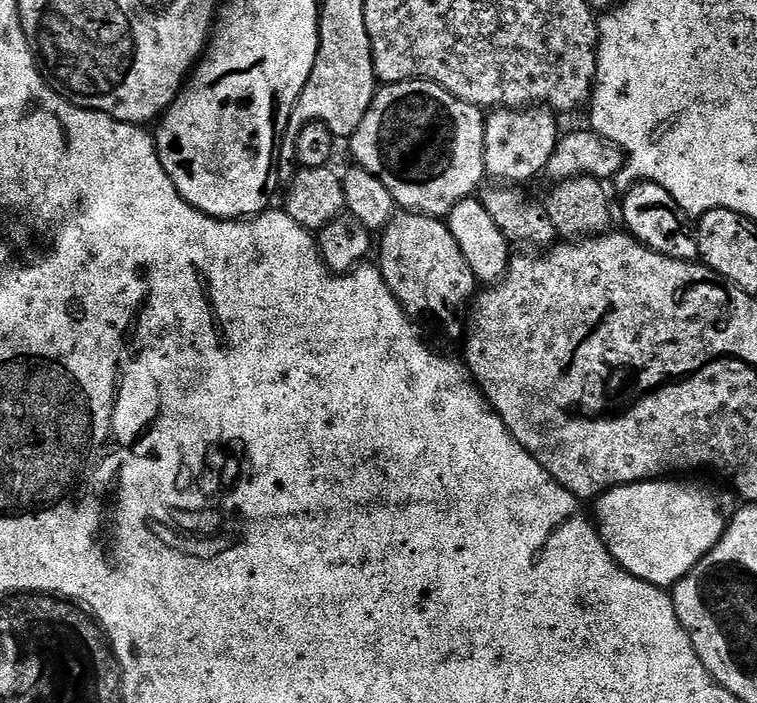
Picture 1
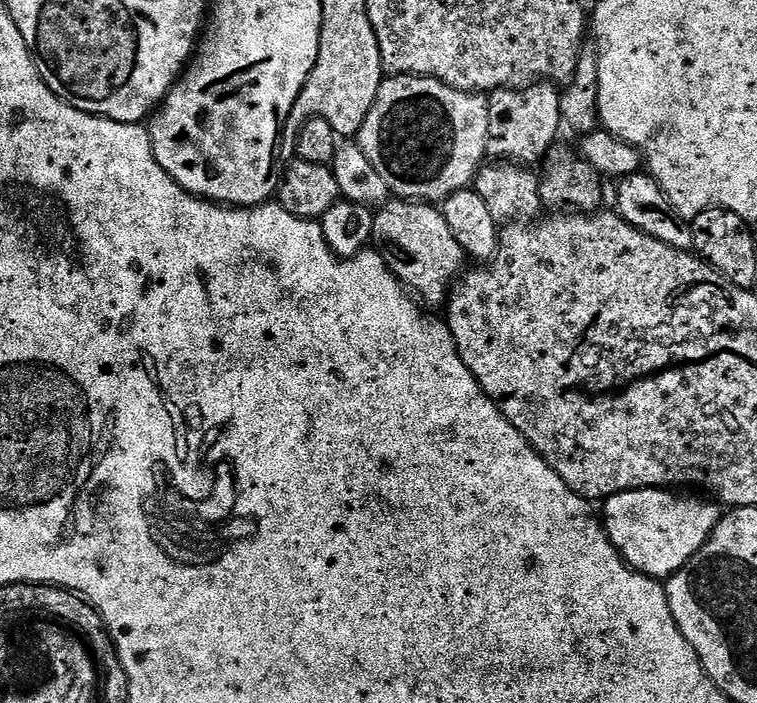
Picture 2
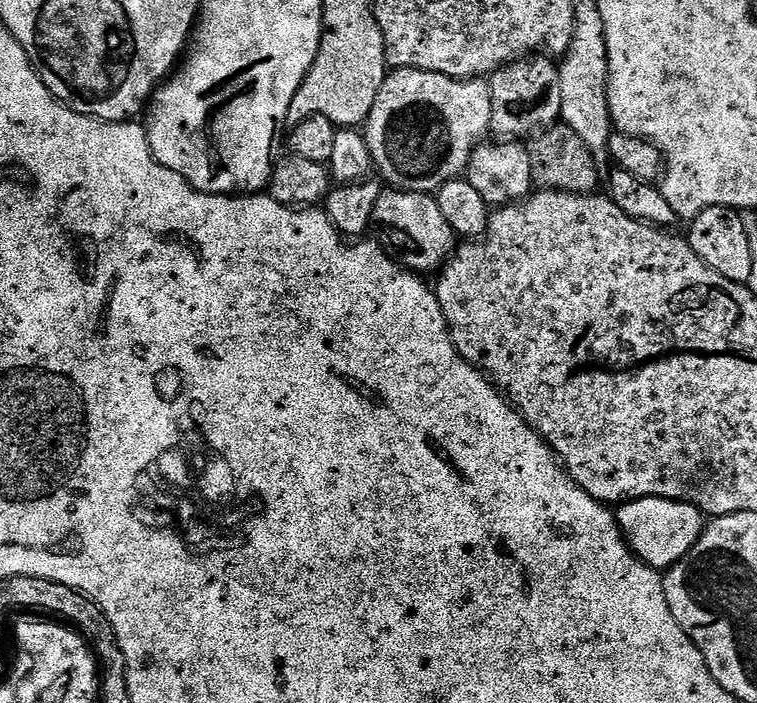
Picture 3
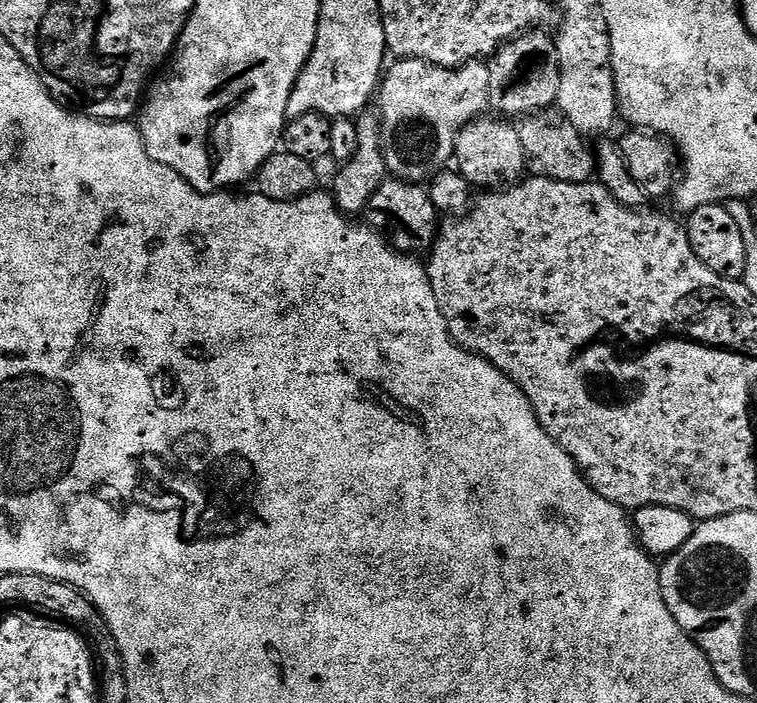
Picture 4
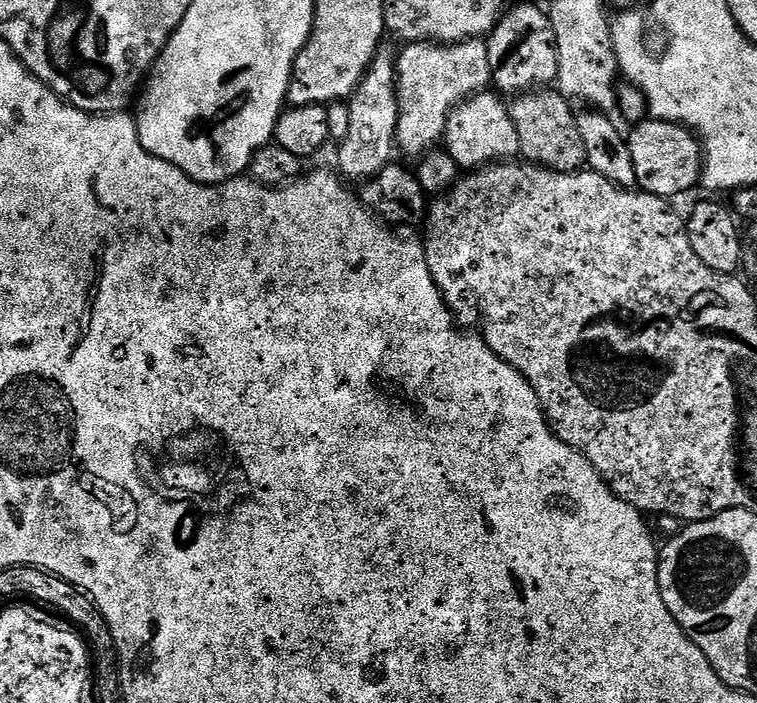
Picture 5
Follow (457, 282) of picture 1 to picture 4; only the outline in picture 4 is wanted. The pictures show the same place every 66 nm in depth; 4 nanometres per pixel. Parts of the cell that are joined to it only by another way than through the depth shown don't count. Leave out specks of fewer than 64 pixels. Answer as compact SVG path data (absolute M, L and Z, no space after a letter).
M389 178L374 190L366 209L367 227L387 238L396 251L405 254L427 253L436 241L438 213L424 184L411 184L405 180Z

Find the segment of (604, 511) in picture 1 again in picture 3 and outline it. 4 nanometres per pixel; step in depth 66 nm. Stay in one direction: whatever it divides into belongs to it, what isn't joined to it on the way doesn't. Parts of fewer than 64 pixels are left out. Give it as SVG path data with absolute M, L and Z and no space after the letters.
M653 496L621 503L616 512L616 521L634 555L657 570L667 570L680 563L681 558L692 549L694 542L698 542L706 527L704 513L694 506Z

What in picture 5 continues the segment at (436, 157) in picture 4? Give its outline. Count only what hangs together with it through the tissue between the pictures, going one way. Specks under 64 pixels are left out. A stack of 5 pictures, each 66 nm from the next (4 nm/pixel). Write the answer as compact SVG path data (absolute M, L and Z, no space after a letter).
M483 39L465 40L462 44L434 44L431 42L412 42L407 45L408 48L403 53L399 53L396 61L396 101L398 102L398 126L396 127L396 148L404 151L408 156L416 156L415 158L423 158L433 151L443 141L444 132L448 129L448 119L455 108L464 103L466 100L472 99L473 96L480 95L492 84L492 67L488 61L488 46Z

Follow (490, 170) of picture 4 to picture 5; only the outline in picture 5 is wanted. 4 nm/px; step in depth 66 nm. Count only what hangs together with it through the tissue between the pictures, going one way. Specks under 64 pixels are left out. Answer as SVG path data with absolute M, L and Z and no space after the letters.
M485 90L459 104L450 114L442 144L448 156L454 158L457 169L479 170L490 164L515 161L520 156L518 130L514 130L512 113L509 105L499 99L503 100Z

